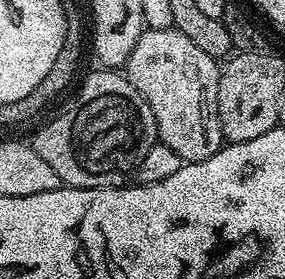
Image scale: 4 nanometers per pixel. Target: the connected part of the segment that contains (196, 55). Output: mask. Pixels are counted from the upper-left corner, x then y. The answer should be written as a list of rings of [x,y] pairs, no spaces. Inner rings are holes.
[[[175,27],[145,28],[138,43],[134,43],[134,51],[130,51],[126,76],[150,103],[150,111],[154,111],[159,144],[178,151],[185,163],[206,159],[222,148],[219,120],[209,106],[204,106],[204,93],[215,94],[220,70],[217,58],[206,55]]]

